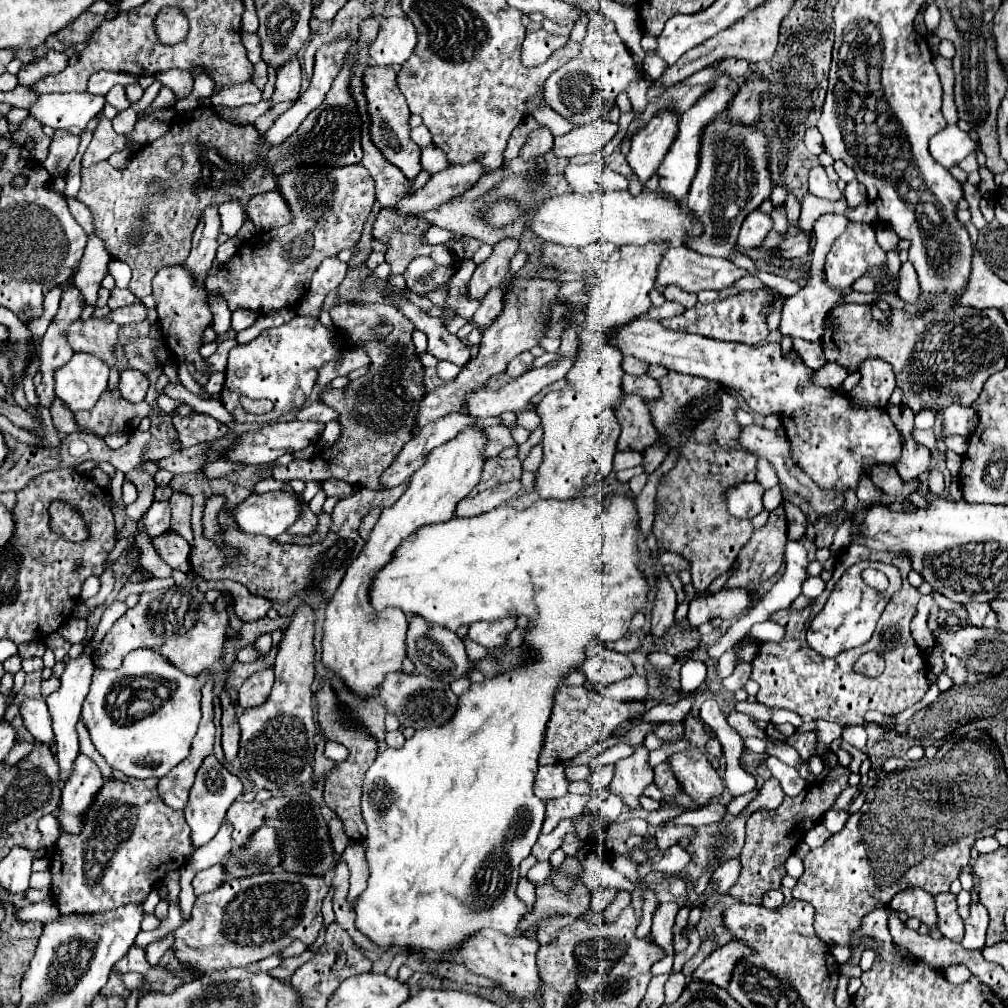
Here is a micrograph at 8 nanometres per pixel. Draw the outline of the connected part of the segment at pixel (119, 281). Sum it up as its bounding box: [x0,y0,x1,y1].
[109,260,131,289]

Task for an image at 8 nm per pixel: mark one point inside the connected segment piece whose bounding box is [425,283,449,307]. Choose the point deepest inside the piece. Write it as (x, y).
(438, 297)

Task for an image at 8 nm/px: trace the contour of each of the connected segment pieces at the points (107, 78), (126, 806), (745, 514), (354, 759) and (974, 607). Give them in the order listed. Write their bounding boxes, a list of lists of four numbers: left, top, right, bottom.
[[87,71,137,95],[51,779,193,913],[727,483,765,519],[315,685,377,843],[963,601,991,625]]

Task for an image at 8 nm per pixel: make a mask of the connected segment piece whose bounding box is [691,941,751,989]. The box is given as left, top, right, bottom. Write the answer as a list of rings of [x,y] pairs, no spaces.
[[[729,941],[727,945],[719,947],[717,951],[713,951],[691,975],[691,981],[703,981],[703,983],[713,983],[717,987],[727,989],[729,985],[729,977],[731,971],[735,967],[735,963],[743,957],[751,953],[751,949],[747,949],[747,945],[741,945],[739,941]]]

